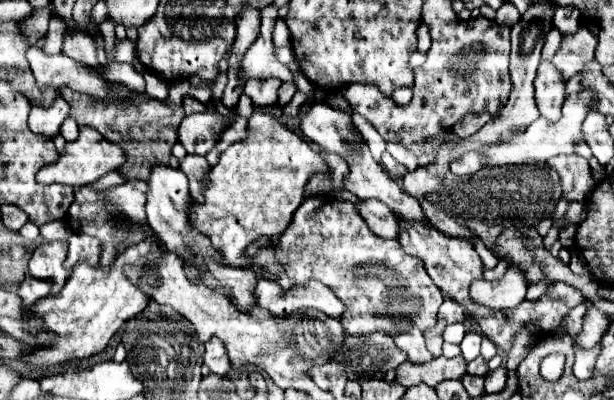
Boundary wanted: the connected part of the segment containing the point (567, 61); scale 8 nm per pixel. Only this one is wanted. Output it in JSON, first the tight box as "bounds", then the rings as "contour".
{"bounds":[553,18,597,82],"contour":[[[582,18],[579,30],[575,34],[563,36],[561,48],[557,50],[557,54],[553,58],[553,64],[555,64],[557,70],[561,70],[561,74],[565,76],[565,82],[569,78],[573,78],[583,68],[585,62],[595,58],[597,38],[586,23],[587,19]]]}

